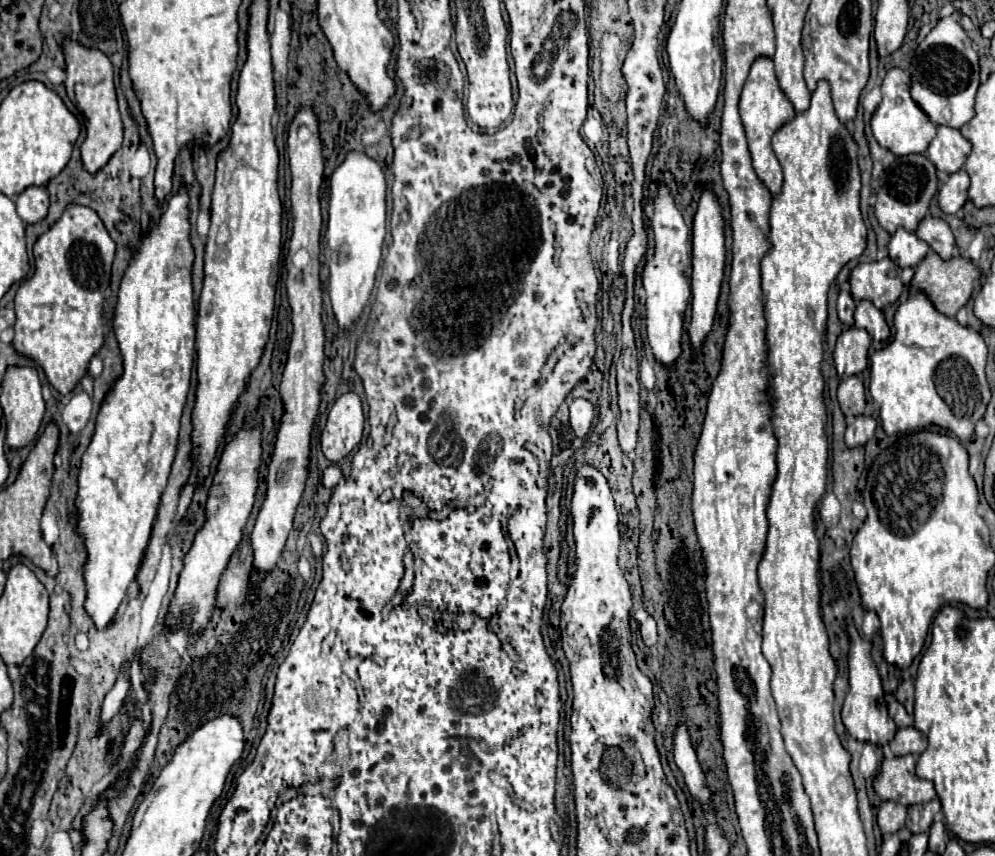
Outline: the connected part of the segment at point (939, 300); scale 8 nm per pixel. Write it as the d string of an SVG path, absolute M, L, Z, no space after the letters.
M929 252L917 266L915 270L915 276L911 280L911 288L913 290L919 290L923 292L935 306L937 312L953 318L957 314L957 310L961 306L967 304L967 300L971 298L971 292L973 292L973 282L977 280L979 276L979 270L973 262L957 256L957 258L951 258L951 260L941 260L935 252Z

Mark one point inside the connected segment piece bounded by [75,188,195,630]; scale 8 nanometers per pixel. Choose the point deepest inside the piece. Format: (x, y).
(123, 473)

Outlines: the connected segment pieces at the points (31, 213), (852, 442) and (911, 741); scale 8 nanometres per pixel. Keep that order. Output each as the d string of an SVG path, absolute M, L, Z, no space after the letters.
M31 186L17 196L15 204L17 204L17 214L25 224L37 224L37 222L43 222L47 216L49 194L45 188Z
M857 416L853 422L849 422L845 432L845 446L847 448L859 448L865 446L873 434L875 434L875 420L871 416Z
M913 726L901 728L901 730L897 730L897 734L895 734L895 738L891 740L889 748L891 748L891 752L893 752L895 756L907 756L907 754L911 754L911 756L917 758L919 754L925 752L925 748L927 748L927 738L925 738L923 732L919 732L919 730L913 728Z

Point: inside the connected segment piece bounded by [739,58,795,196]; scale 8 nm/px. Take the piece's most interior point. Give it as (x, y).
(764, 109)

